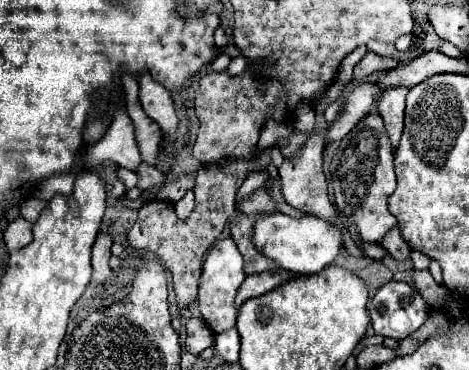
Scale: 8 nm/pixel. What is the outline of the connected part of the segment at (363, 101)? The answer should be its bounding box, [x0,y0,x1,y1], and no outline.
[327,83,381,141]

